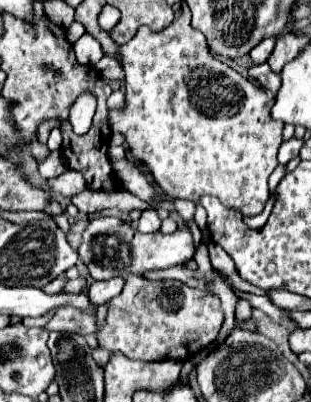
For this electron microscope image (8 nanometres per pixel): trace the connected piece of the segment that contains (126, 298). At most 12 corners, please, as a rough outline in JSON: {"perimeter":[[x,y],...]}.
{"perimeter":[[129,275],[95,311],[59,309],[47,331],[93,333],[139,361],[185,361],[223,325],[211,291]]}

